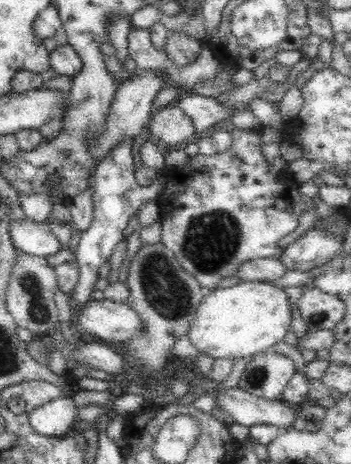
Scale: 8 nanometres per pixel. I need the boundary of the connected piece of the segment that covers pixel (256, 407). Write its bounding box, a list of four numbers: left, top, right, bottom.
[216,386,303,431]

